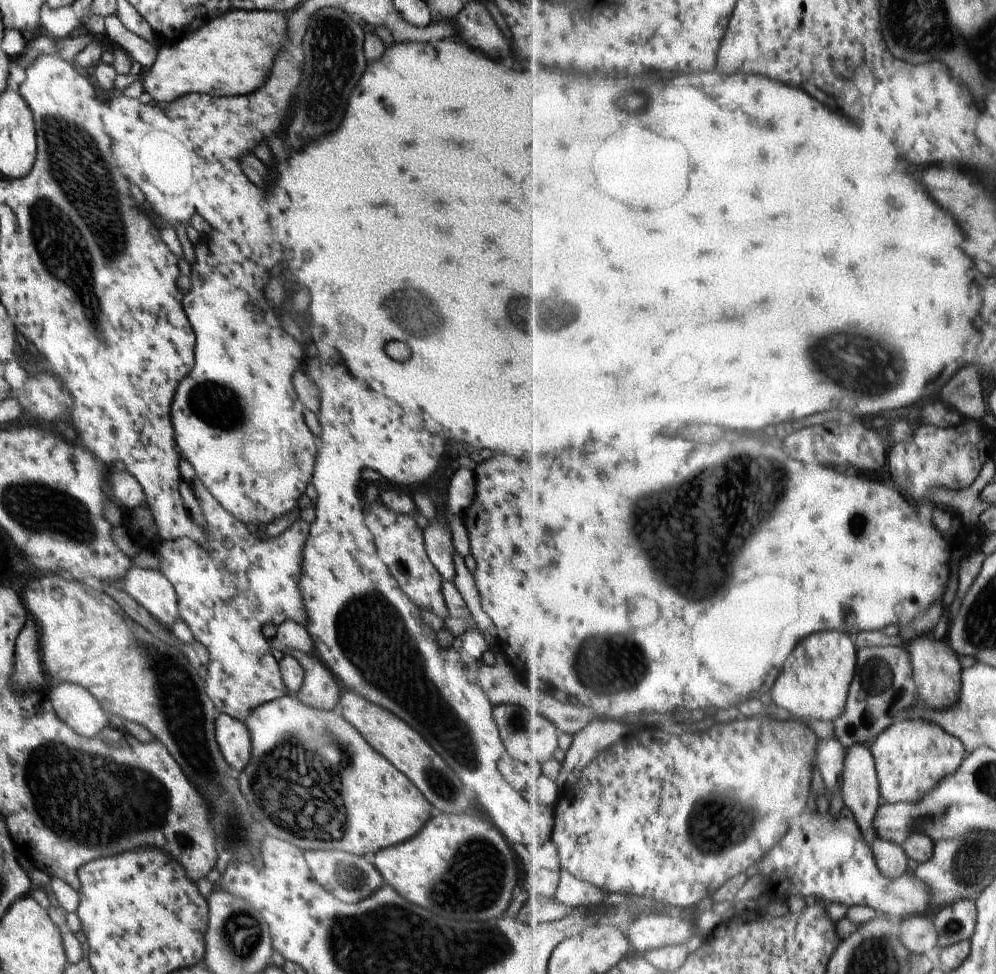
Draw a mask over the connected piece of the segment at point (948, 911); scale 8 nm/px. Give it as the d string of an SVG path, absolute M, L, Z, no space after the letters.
M965 899L946 906L936 918L940 947L972 940L977 932L979 909L976 901Z

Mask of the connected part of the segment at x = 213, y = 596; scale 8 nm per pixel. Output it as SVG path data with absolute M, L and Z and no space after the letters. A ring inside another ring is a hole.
M197 476L189 481L189 485L206 520L208 550L204 550L197 542L186 537L170 541L160 540L147 504L146 507L136 509L124 508L122 526L137 545L150 547L157 553L159 570L172 584L177 595L179 618L190 628L194 639L208 651L210 662L207 665L208 677L204 682L205 692L216 712L225 713L231 718L244 722L254 708L289 695L281 678L279 662L272 655L272 648L262 635L262 628L267 625L276 627L288 620L301 626L309 622L299 581L303 549L309 538L311 524L300 518L279 536L260 540L256 534L248 532L246 525L214 499Z

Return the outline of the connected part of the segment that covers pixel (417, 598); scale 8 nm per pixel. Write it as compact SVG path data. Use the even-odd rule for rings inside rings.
M376 501L364 502L363 512L365 515L364 525L373 537L377 556L396 580L400 591L414 606L432 610L436 616L446 621L449 613L441 592L441 575L427 558L423 542L423 530L415 522L415 516L393 512L384 504L378 504Z

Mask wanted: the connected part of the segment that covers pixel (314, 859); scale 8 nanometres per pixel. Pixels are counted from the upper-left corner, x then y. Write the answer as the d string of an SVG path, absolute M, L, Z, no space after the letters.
M304 852L304 858L308 862L314 879L335 898L341 902L351 904L358 903L376 893L386 883L378 870L366 860L365 856L348 854L348 852Z

